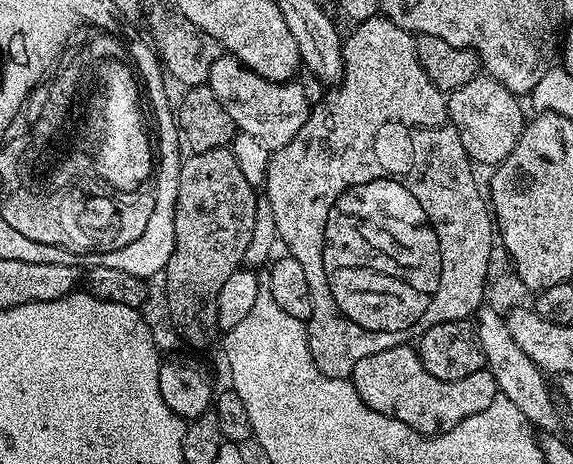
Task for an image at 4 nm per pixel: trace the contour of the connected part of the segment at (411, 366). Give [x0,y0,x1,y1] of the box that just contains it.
[351,345,498,435]

